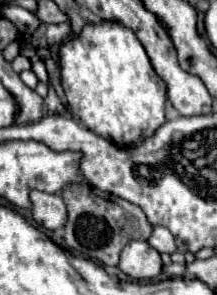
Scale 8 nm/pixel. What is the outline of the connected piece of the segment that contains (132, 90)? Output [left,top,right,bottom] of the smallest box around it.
[59,22,165,144]

